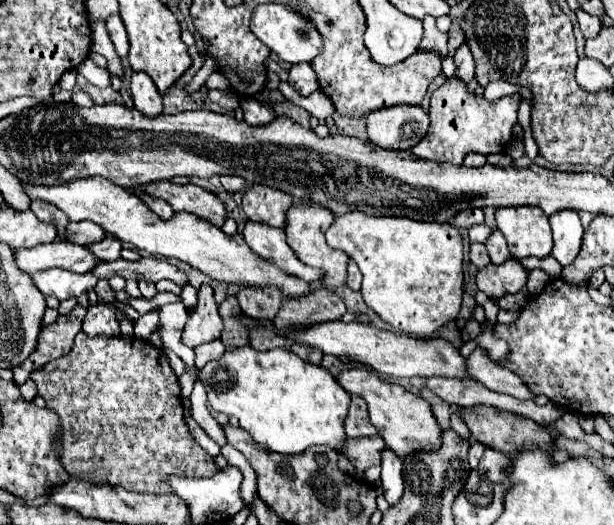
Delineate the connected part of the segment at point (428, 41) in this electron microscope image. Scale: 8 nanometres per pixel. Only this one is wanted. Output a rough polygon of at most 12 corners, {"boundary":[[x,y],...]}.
{"boundary":[[434,17],[423,20],[422,51],[444,57],[448,34],[436,28]]}

